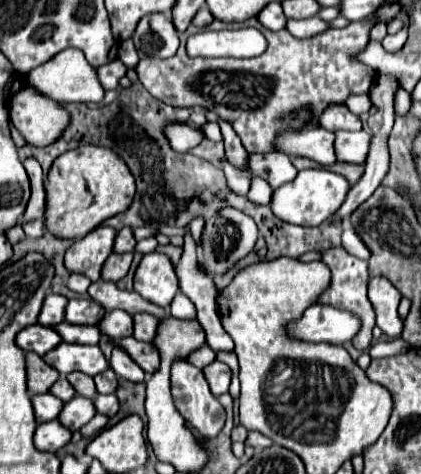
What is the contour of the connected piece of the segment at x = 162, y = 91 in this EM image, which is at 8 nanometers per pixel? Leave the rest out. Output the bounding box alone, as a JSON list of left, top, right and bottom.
[139,18,375,154]

